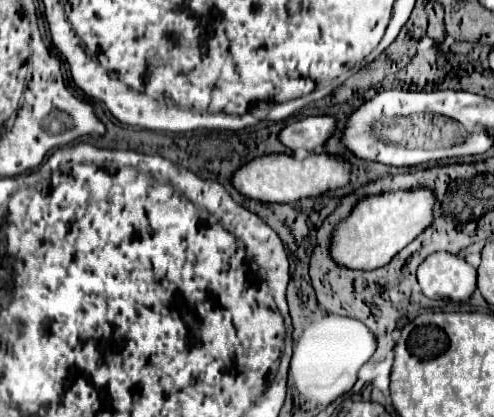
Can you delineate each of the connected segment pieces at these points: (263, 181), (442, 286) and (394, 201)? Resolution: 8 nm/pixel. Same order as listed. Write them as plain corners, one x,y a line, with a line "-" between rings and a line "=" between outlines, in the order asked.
287,154
279,156
261,156
245,164
241,170
233,176
233,186
251,200
263,200
263,202
287,202
295,204
301,198
307,196
321,196
333,188
345,186
353,178
349,164
345,158
329,156
329,154
309,154
305,158
295,158
=
435,252
419,266
417,280
423,294
429,298
439,294
443,298
463,302
475,290
477,270
455,254
=
427,186
381,192
361,198
345,220
339,220
331,236
331,260
351,270
375,270
387,266
397,252
433,224
435,192

